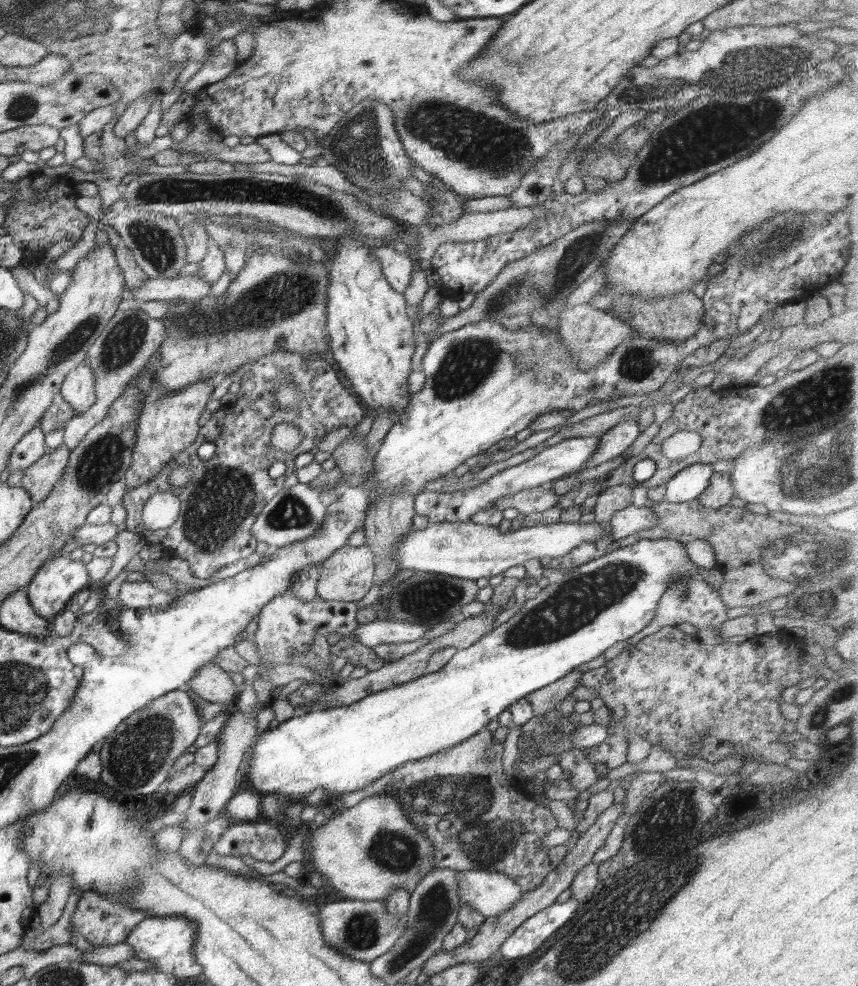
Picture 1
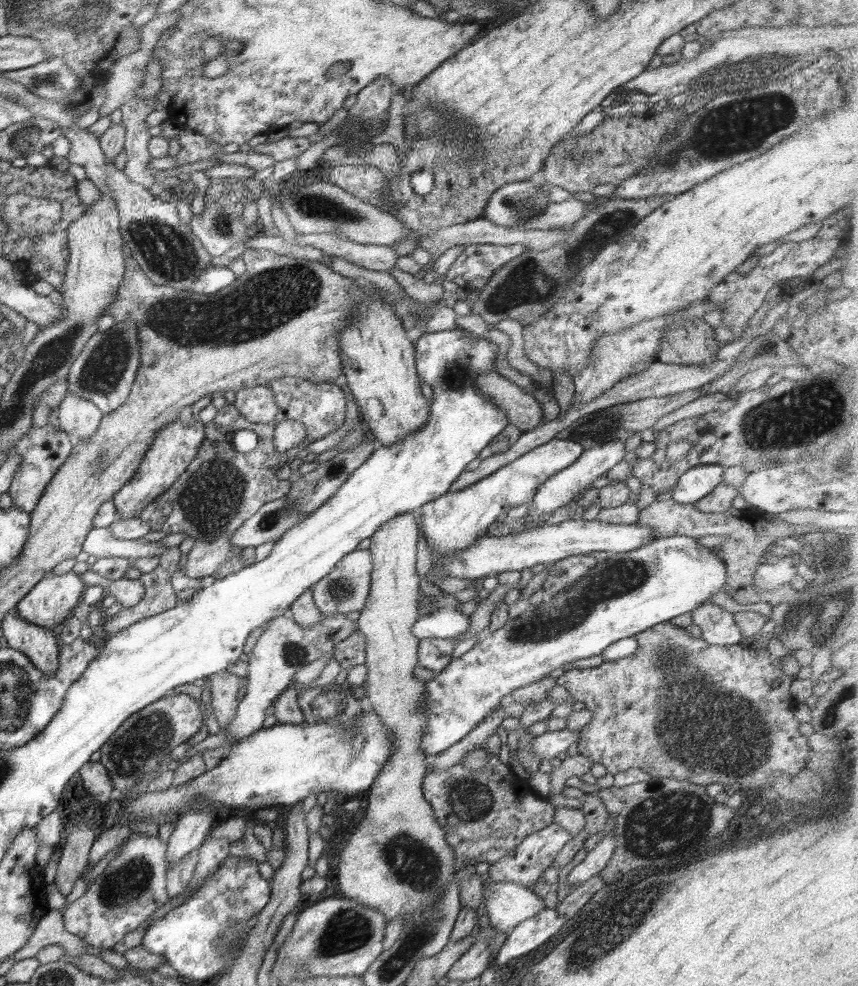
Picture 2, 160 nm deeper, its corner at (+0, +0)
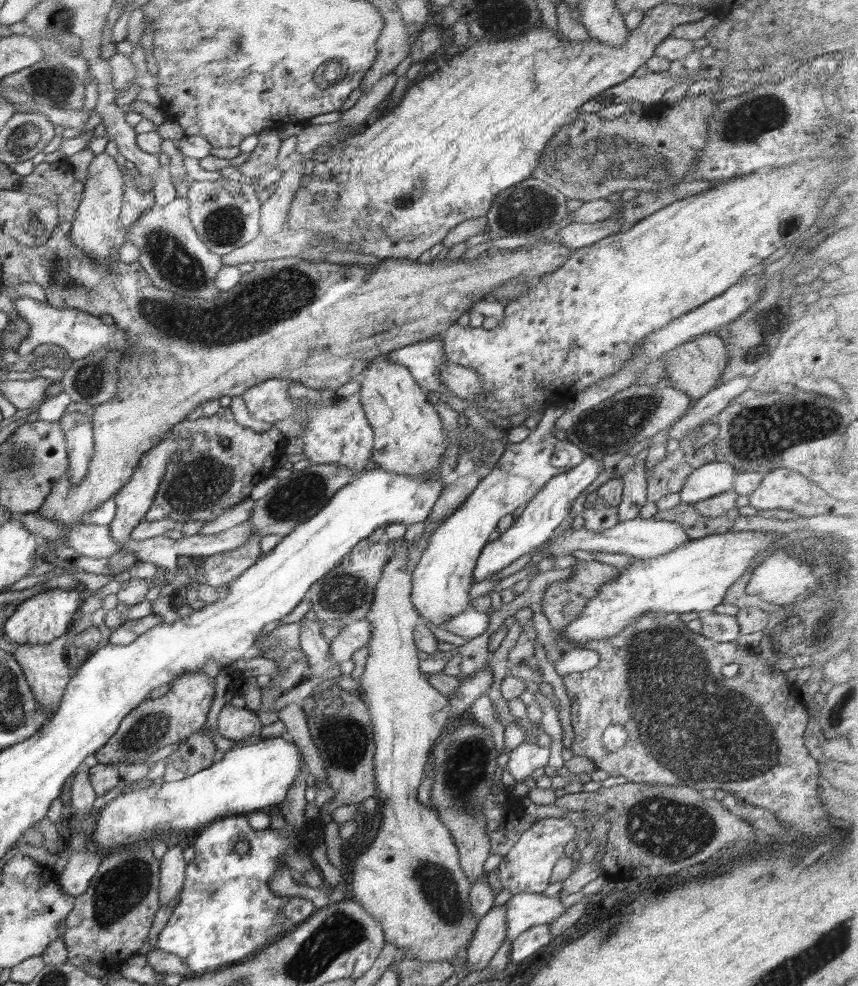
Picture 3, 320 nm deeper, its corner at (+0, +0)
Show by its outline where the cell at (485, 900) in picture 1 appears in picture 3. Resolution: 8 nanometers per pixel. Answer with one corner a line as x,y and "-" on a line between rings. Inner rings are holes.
526,892
512,894
504,906
507,908
506,939
510,942
533,926
549,925
564,914
566,909
566,905
558,896
548,897
544,893

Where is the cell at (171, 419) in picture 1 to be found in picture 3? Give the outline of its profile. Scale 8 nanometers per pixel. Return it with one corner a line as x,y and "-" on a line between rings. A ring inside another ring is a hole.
168,437
152,446
149,451
146,451
140,457
130,480
128,480
128,482
124,484
124,487
118,490
113,497
117,507
116,515
113,522
107,528
110,529
112,541
114,541
116,545
126,545
126,543
131,540
130,532
146,519
148,510
150,510
152,504
154,504
154,498
156,498
156,492
158,492
158,486
160,486
163,472
165,471
168,461
173,457
174,453
186,450
190,445
190,438

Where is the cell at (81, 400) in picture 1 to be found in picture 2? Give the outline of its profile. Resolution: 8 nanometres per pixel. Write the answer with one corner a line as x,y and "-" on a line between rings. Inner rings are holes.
69,390
57,406
57,412
60,430
67,433
75,442
90,438
98,430
101,418
105,415
95,404

